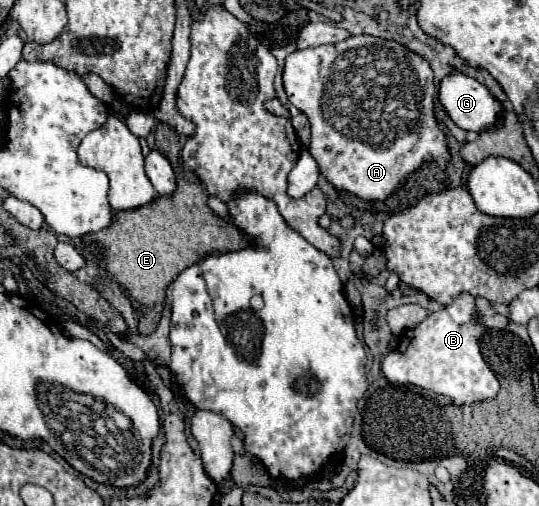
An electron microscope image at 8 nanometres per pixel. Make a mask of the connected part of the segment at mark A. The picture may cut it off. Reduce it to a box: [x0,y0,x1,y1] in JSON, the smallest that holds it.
[283,36,449,200]

